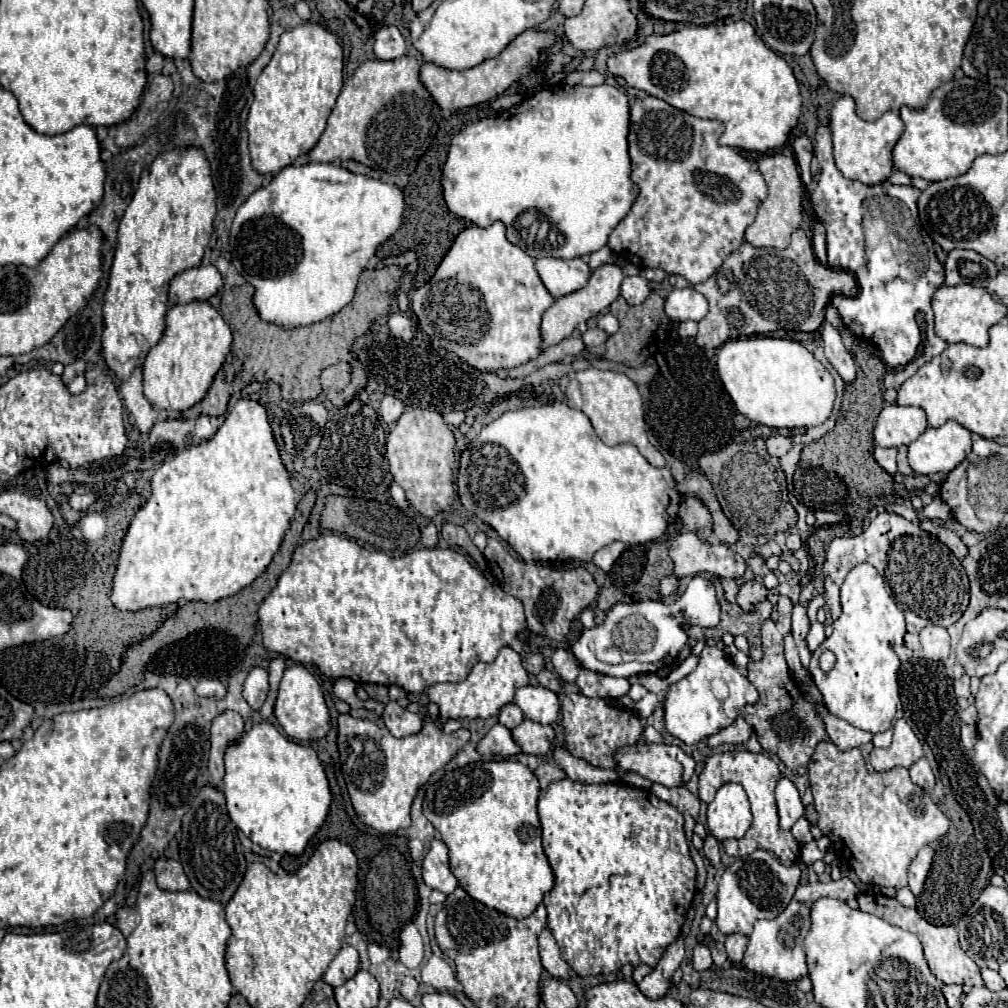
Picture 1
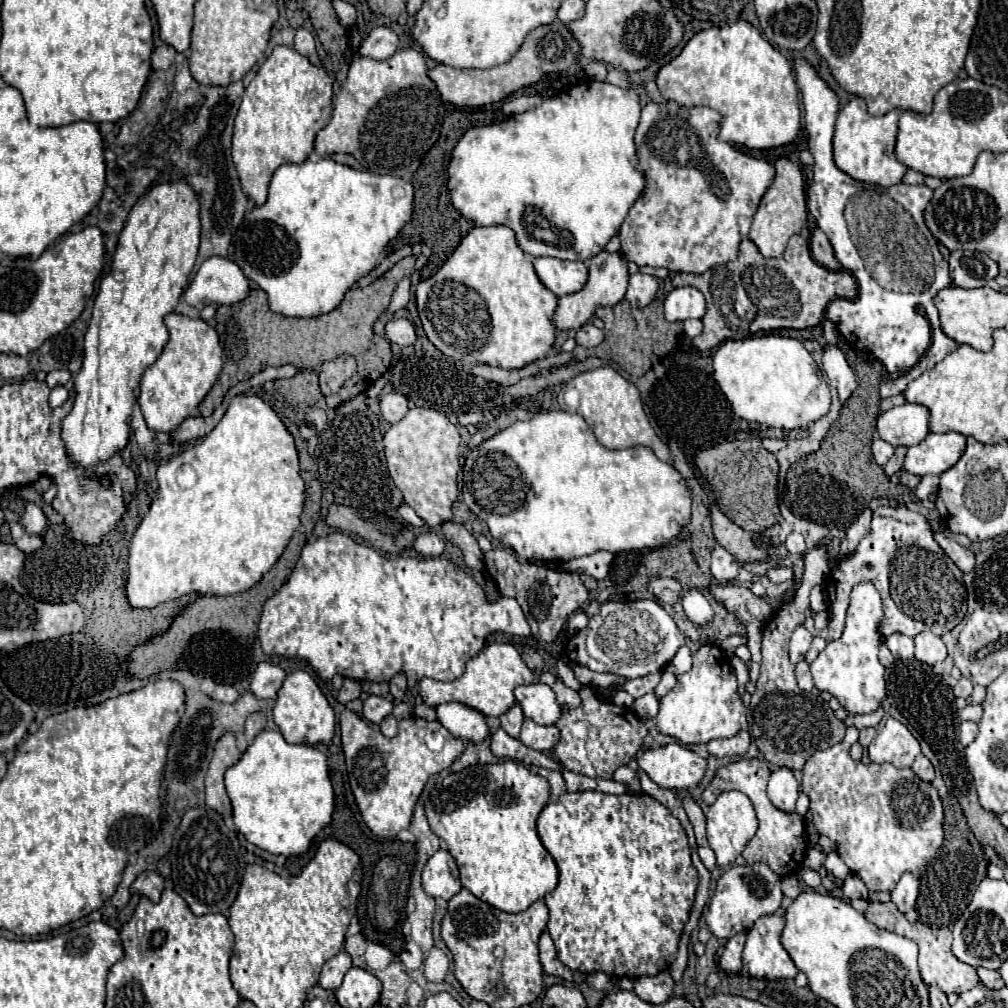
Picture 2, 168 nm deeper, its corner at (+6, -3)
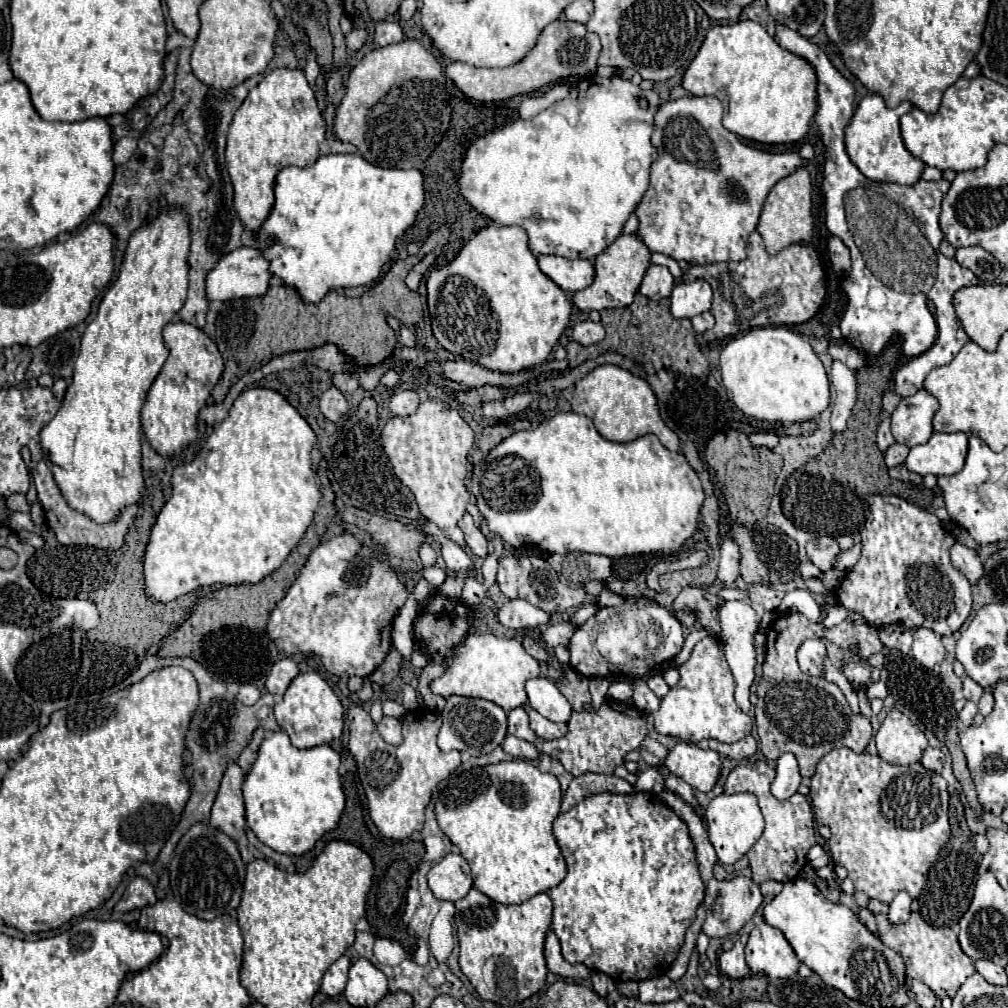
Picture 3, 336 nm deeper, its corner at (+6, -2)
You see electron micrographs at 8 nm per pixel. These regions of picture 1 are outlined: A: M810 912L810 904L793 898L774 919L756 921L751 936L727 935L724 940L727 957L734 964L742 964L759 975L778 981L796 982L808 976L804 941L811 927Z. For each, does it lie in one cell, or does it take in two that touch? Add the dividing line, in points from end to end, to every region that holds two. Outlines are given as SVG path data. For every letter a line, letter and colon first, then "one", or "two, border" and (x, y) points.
A: two, border (748, 936), (747, 945), (741, 959), (742, 963)

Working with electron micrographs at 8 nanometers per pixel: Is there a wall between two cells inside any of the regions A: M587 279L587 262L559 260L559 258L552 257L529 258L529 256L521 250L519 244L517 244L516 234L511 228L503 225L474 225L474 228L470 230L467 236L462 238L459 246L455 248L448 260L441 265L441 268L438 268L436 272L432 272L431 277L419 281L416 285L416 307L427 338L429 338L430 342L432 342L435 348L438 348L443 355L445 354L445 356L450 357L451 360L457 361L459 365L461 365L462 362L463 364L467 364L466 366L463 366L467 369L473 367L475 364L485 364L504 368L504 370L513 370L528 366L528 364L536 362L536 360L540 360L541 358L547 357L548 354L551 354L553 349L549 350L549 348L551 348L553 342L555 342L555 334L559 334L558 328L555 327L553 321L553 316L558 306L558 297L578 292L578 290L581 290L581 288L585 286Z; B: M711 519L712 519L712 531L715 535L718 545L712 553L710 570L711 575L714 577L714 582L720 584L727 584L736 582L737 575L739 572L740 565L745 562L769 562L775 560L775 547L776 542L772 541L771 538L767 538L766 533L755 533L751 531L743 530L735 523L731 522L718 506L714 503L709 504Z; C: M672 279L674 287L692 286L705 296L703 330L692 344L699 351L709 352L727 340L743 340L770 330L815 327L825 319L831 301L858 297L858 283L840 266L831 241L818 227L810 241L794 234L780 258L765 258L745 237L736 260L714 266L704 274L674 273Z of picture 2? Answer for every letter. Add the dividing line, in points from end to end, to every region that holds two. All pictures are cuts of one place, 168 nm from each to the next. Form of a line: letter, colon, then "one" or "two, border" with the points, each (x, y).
A: two, border (532, 258), (536, 276), (557, 297)
B: two, border (718, 545), (722, 545), (740, 564)
C: two, border (810, 241), (810, 253), (817, 262), (829, 269), (843, 270)

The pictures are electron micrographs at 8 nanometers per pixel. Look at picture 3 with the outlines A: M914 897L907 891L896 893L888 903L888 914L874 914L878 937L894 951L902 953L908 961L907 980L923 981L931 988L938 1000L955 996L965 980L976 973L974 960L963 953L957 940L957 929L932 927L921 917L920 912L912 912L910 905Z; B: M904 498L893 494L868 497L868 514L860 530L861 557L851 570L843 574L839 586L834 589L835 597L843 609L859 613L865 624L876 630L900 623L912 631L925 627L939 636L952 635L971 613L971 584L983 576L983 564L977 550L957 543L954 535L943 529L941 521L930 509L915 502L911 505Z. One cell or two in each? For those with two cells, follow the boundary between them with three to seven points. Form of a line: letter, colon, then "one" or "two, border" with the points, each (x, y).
A: two, border (911, 911), (908, 918), (900, 923), (891, 922), (885, 916), (886, 914)
B: two, border (956, 542), (949, 549), (949, 560), (970, 584)

